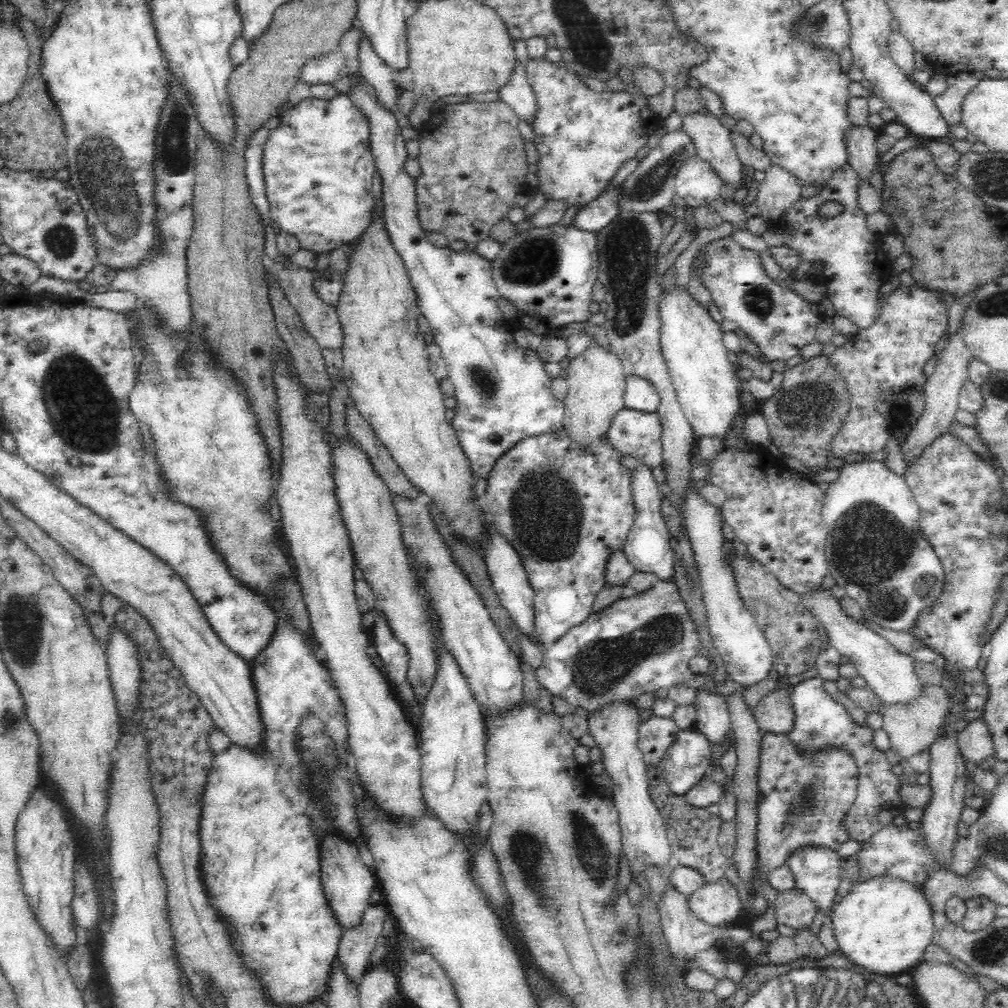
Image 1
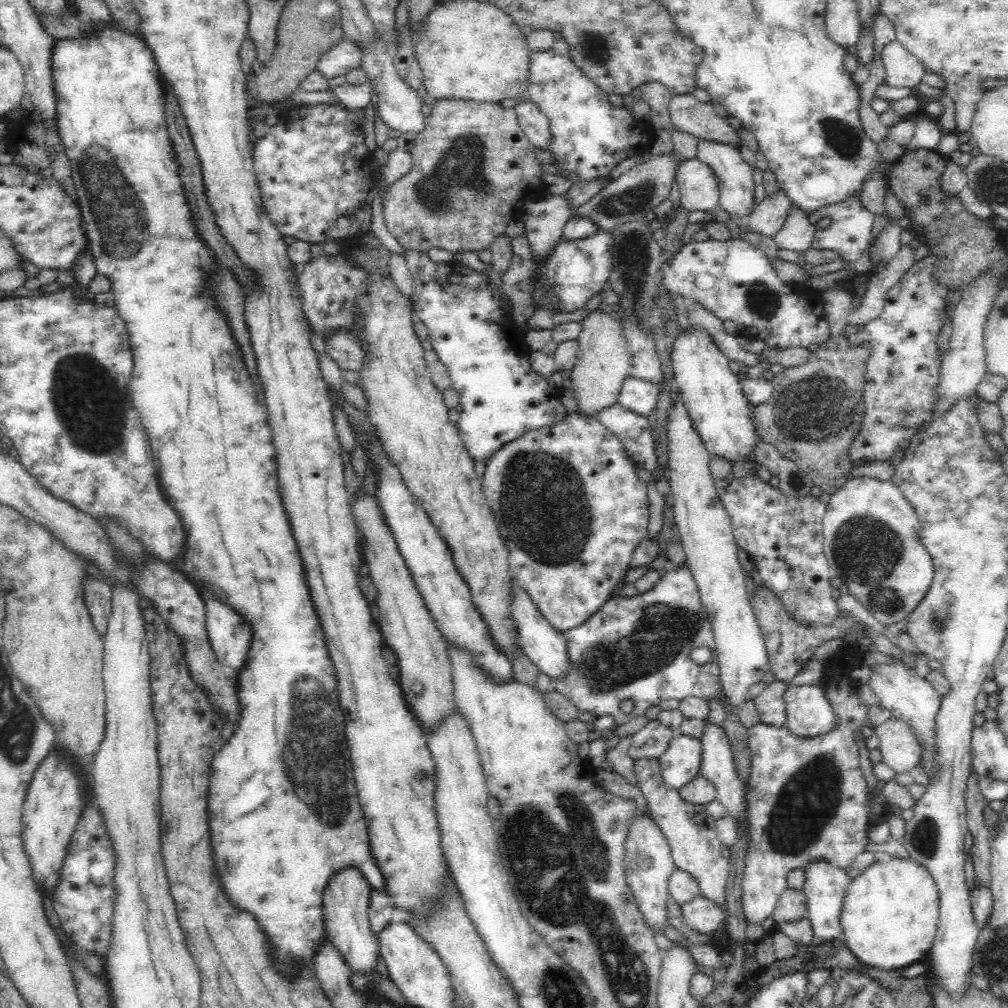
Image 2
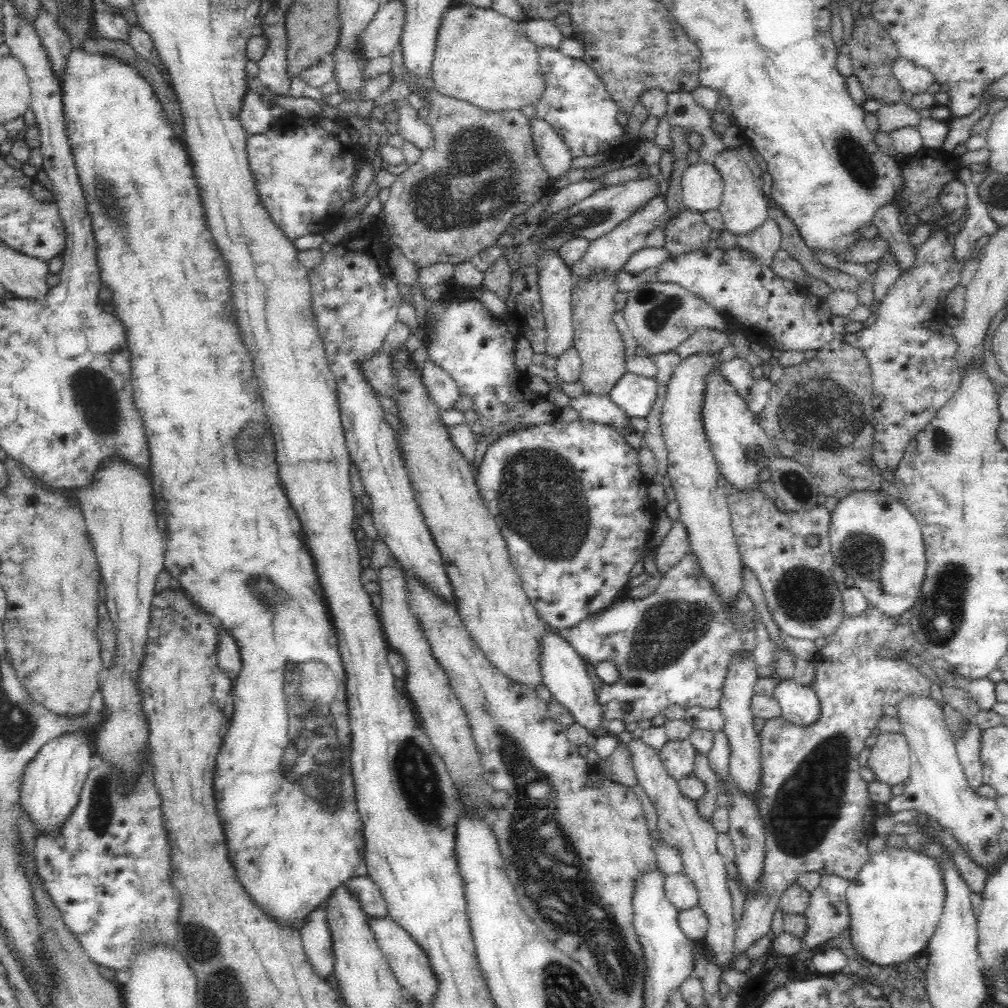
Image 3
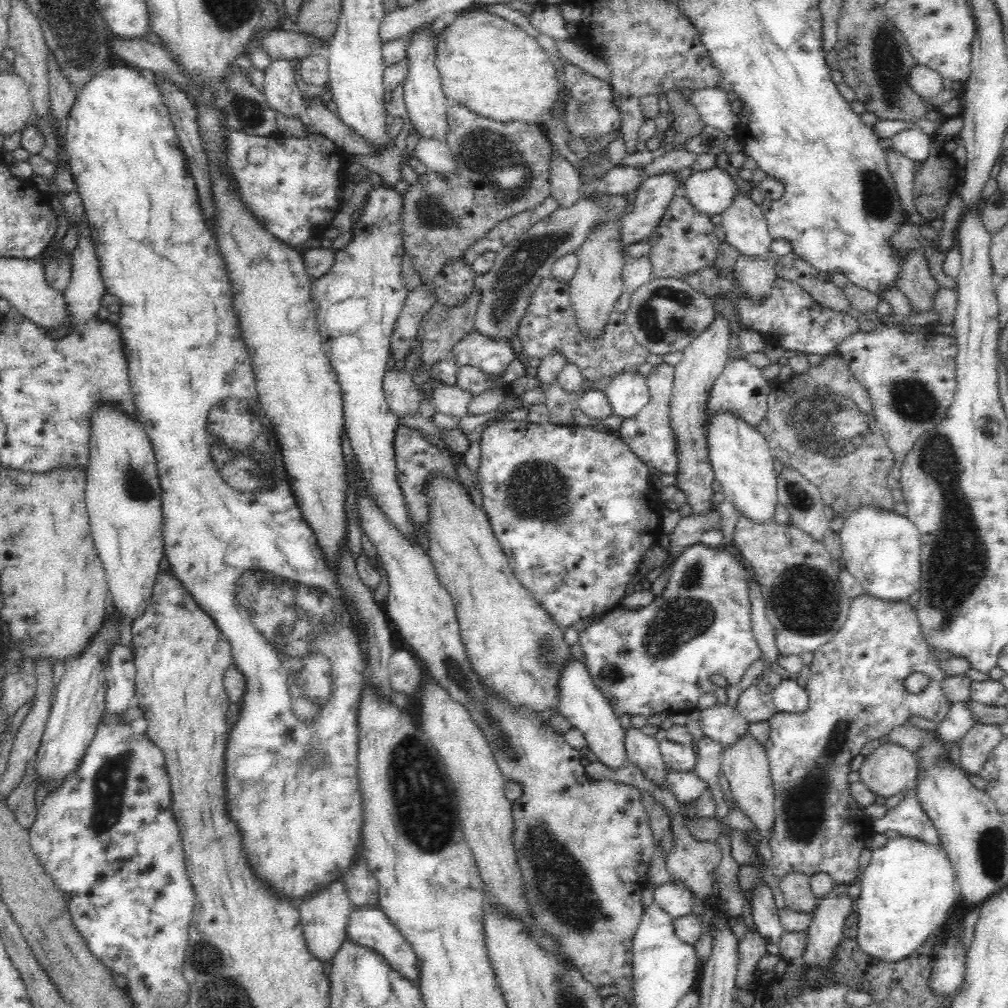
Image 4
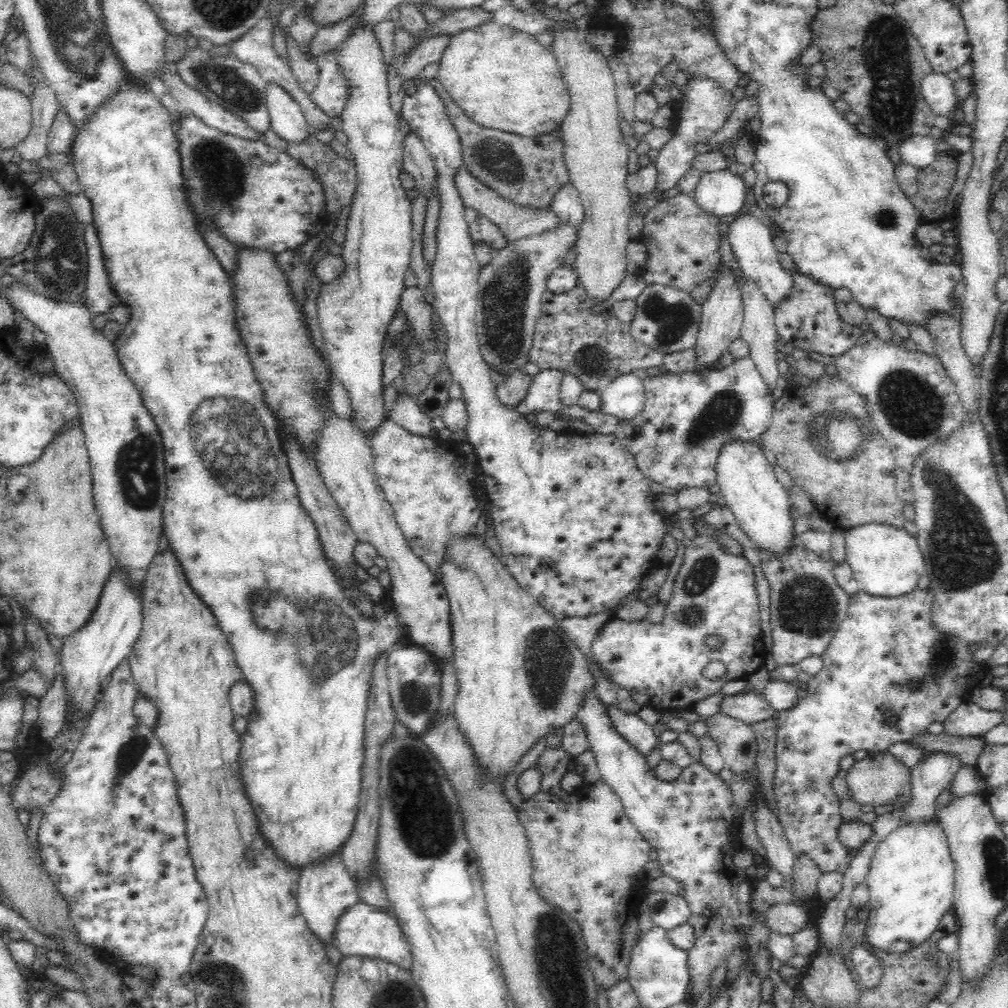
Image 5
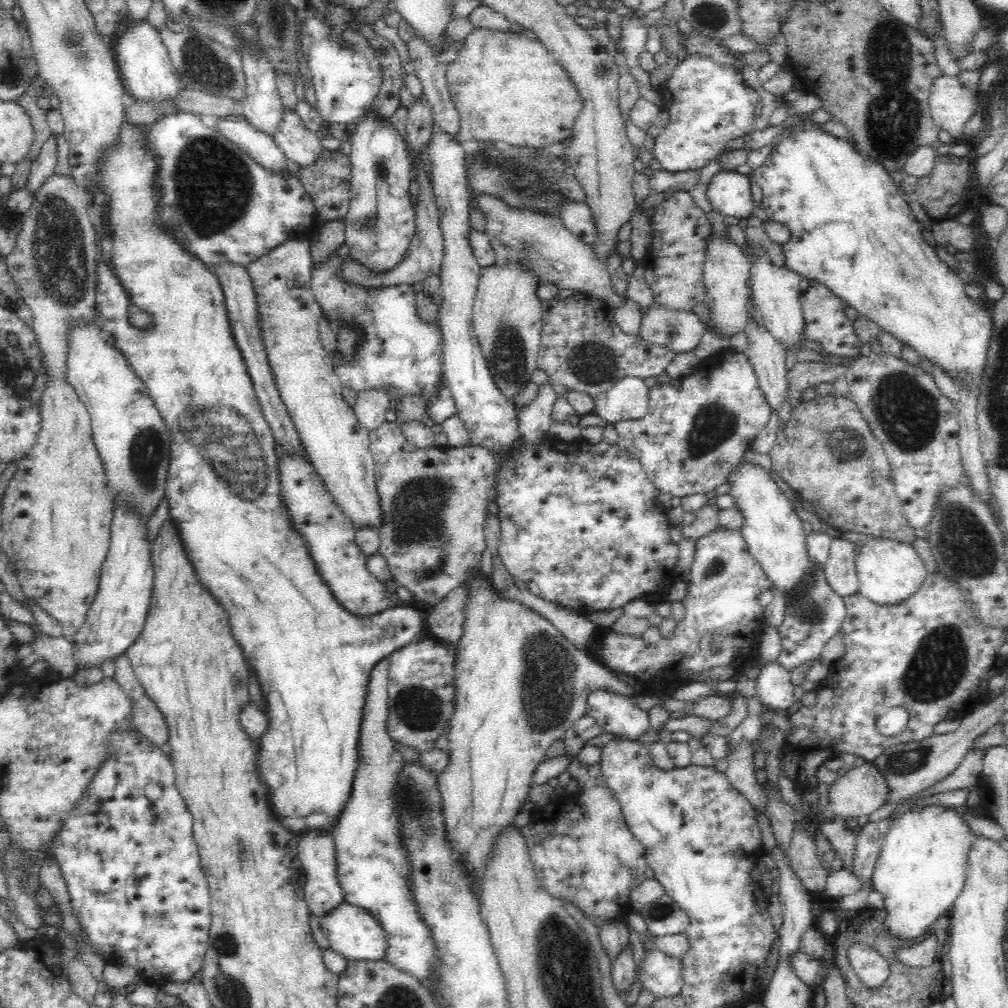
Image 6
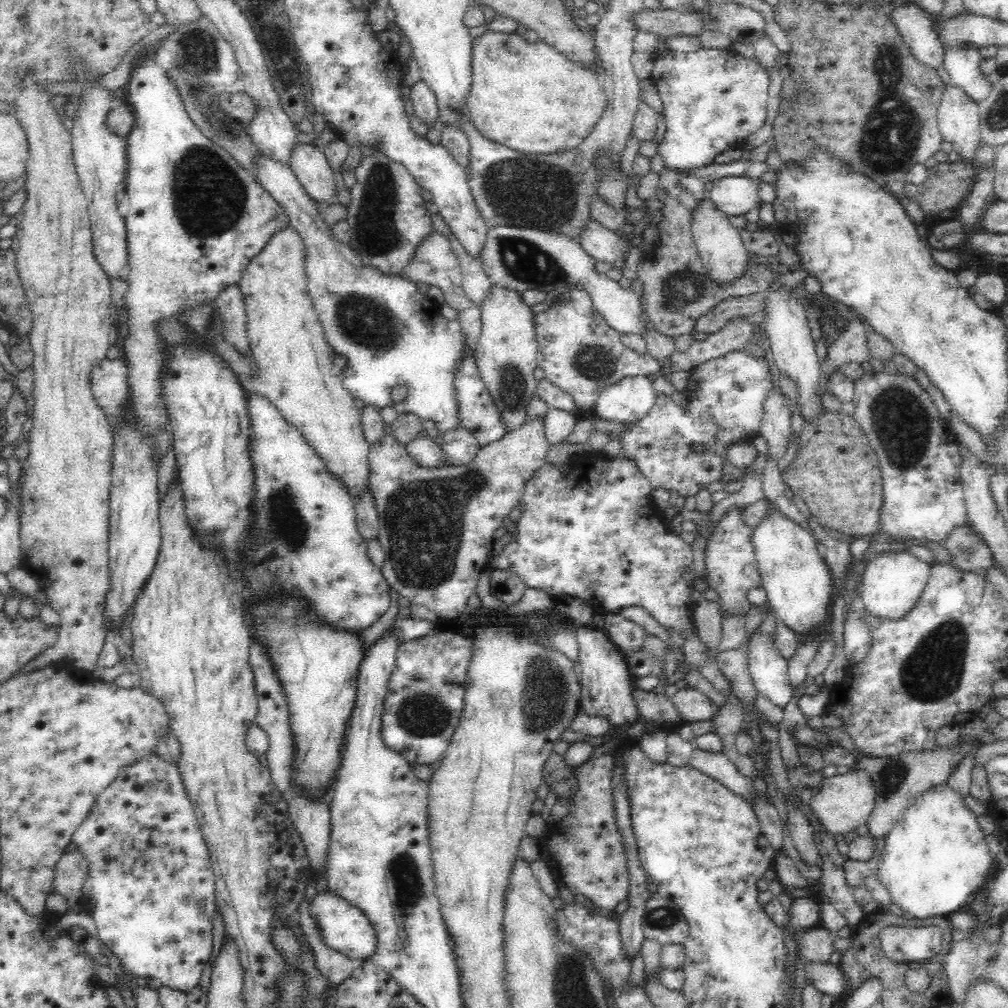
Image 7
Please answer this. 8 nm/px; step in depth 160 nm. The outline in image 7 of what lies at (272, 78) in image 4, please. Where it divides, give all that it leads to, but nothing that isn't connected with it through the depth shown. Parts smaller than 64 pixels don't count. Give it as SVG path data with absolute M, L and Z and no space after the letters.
M298 143L291 154L291 169L308 196L318 203L338 203L338 187L334 171L326 160L322 148Z

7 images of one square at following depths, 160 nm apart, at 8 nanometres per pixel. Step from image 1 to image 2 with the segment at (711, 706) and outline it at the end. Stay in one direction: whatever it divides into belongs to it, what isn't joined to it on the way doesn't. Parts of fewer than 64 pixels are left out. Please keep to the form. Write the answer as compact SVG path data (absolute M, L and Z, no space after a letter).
M706 720L706 728L701 738L702 761L700 774L709 782L714 784L716 790L715 799L726 809L726 816L730 816L736 823L738 832L746 835L746 842L749 842L750 822L748 820L748 804L747 804L747 785L740 779L740 775L736 773L736 766L733 762L732 748L725 730L722 727L714 725Z

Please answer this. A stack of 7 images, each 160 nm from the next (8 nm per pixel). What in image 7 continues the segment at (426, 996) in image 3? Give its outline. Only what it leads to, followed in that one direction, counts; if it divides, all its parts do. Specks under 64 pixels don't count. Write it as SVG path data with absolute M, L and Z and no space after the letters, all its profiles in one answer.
M330 890L318 891L309 902L309 913L316 920L316 927L318 927L326 946L343 952L346 956L354 959L356 963L364 958L369 958L374 952L377 942L374 927L370 924L364 911L349 903L345 898Z

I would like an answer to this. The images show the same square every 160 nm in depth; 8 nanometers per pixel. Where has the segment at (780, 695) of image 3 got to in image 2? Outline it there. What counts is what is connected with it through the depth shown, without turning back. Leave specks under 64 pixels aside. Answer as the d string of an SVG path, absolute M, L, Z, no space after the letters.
M790 684L784 690L783 699L786 711L785 725L796 736L822 736L838 724L838 719L819 684Z

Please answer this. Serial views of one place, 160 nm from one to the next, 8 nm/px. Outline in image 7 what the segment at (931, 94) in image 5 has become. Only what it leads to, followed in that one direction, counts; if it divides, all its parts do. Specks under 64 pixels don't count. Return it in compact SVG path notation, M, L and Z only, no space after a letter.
M950 83L942 93L941 103L938 107L938 126L943 140L950 142L952 148L960 156L960 160L976 165L977 148L981 142L979 105L974 103L962 89Z

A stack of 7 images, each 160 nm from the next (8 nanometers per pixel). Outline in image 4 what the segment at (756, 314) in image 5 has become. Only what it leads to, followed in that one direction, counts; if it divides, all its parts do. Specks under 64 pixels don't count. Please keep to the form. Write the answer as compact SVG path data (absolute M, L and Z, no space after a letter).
M772 252L763 259L739 255L734 272L741 292L749 302L760 306L764 300L772 296L774 282L778 278L775 274L778 259L776 253Z

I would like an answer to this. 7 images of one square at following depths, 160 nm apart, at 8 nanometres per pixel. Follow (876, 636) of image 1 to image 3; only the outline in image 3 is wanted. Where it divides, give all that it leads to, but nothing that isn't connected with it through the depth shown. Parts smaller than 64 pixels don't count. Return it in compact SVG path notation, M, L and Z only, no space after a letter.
M906 697L898 706L899 719L903 726L903 735L909 745L909 756L911 759L911 772L909 775L910 784L908 784L901 796L890 798L886 802L886 807L890 814L900 811L917 811L921 815L926 815L930 820L936 822L946 834L954 837L960 845L961 852L968 852L970 859L974 863L984 867L986 873L993 873L997 869L1001 860L1006 858L1003 848L1000 844L1000 832L1004 830L1005 817L997 808L996 800L979 796L968 783L961 763L957 758L955 748L955 739L946 723L944 723L944 714L942 706L936 703L932 697Z

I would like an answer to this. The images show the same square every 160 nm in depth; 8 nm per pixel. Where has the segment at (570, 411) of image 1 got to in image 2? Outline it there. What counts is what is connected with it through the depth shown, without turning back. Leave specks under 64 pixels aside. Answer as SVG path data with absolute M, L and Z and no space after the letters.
M599 308L584 317L580 324L578 360L569 372L571 389L576 396L580 415L591 417L602 408L617 404L618 394L631 367L628 343L622 335L622 324L616 316L604 313Z

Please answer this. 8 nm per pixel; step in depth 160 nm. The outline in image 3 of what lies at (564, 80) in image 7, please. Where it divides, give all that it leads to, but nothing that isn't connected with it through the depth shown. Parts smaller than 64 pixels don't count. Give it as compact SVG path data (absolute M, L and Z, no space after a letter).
M468 2L447 9L439 26L432 59L431 79L436 91L492 112L534 107L544 94L546 83L544 73L540 71L539 48L528 38L526 31L524 22L516 22L492 8L478 7Z

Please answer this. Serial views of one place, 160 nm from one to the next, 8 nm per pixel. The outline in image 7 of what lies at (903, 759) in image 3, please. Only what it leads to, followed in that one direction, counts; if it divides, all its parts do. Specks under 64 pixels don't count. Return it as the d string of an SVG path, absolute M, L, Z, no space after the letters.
M851 771L849 774L836 774L832 778L823 778L821 783L808 795L807 802L820 825L830 835L843 835L866 824L874 809L876 800L875 785L864 771Z

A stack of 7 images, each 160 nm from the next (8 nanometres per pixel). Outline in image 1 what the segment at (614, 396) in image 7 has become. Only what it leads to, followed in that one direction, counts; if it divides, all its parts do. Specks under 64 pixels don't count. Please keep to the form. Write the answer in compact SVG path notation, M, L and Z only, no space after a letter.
M628 375L625 378L623 402L625 408L652 413L657 412L661 399L658 391L647 378Z

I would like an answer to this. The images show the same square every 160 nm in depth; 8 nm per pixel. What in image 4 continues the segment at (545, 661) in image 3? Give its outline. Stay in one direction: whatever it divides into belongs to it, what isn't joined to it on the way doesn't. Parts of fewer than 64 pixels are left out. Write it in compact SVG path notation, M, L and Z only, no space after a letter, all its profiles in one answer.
M572 657L564 667L559 685L560 694L558 712L564 715L574 728L582 732L587 746L598 758L598 762L611 770L620 770L620 767L629 764L626 757L625 732L612 705L605 694L594 684L593 678L575 657Z

